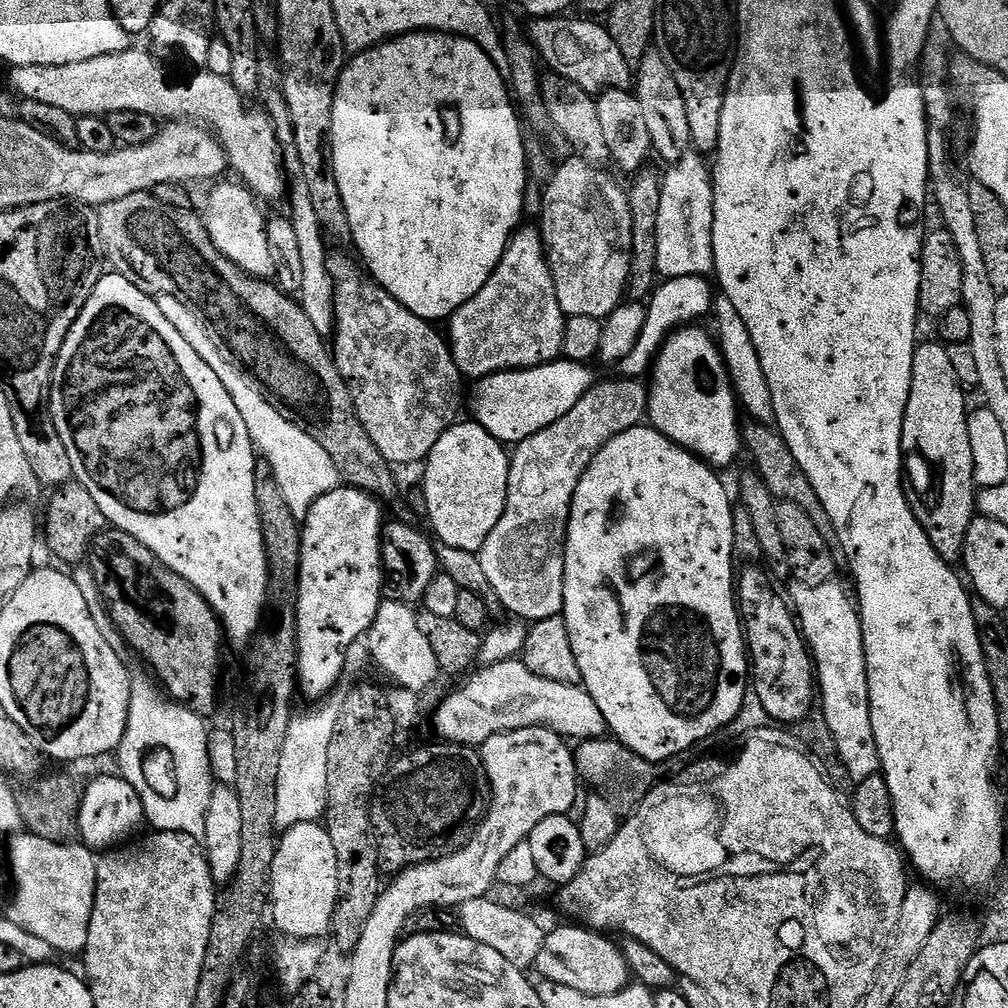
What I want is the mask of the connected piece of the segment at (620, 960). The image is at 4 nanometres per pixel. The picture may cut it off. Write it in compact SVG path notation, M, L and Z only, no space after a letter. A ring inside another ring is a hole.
M584 926L576 928L556 928L544 937L542 950L538 950L538 958L534 965L537 977L558 982L562 986L570 986L570 990L578 990L591 996L618 994L628 987L630 973L623 951L610 941L607 935Z

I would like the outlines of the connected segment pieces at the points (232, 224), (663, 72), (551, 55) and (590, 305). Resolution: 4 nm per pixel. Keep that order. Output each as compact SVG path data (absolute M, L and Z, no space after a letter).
M217 183L217 188L209 194L208 209L202 212L204 225L208 227L208 236L230 263L236 264L248 275L257 278L271 277L274 273L274 260L266 234L266 216L260 213L261 205L257 197L253 196L243 183L235 183Z
M648 51L642 62L635 65L634 95L638 98L638 106L642 106L646 130L650 130L652 152L660 155L665 165L678 163L690 150L690 122L686 118L686 102L682 98L682 90L678 90L678 82L668 63L660 57L659 51Z
M535 17L529 21L526 36L537 55L542 56L551 71L582 86L587 93L596 96L609 88L627 91L632 84L632 66L626 62L607 27L570 17Z
M571 158L564 165L557 167L547 181L548 189L544 192L544 205L540 208L540 221L538 227L540 236L544 239L544 251L548 258L548 263L552 265L552 277L554 278L554 290L558 294L558 306L564 311L565 317L581 316L582 318L594 318L604 321L614 309L619 308L626 296L628 279L632 273L632 215L630 214L630 202L627 191L608 173L604 168L594 168L579 158Z

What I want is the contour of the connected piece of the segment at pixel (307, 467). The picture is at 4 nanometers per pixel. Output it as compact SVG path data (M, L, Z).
M157 296L155 302L162 314L166 314L170 326L174 326L174 330L178 330L178 334L182 334L182 338L186 338L194 350L198 350L202 362L206 362L206 366L218 374L222 386L226 386L226 394L234 398L234 406L238 406L238 414L242 414L242 422L246 422L252 446L262 457L263 463L270 466L272 476L282 490L282 498L286 498L286 506L297 518L307 516L308 508L315 500L322 498L322 494L333 492L341 483L334 462L330 462L330 454L326 454L326 450L322 450L322 446L318 446L310 434L294 426L294 422L286 422L286 418L282 418L282 414L278 414L278 410L274 410L274 406L262 398L255 384L249 381L233 361L221 354L208 331L198 322L198 318L194 318L194 314L190 314L183 302L173 296Z

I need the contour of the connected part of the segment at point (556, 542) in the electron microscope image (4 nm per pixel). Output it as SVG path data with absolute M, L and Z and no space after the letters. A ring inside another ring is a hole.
M623 379L604 380L594 383L588 393L568 414L565 414L554 422L553 425L546 426L545 429L538 431L532 437L526 438L524 441L515 445L514 451L510 456L510 478L508 479L508 497L506 498L506 510L502 514L502 518L498 522L498 526L494 526L494 530L490 530L490 534L486 538L486 542L480 548L478 553L482 562L482 570L486 573L486 582L490 582L490 586L494 590L494 594L498 594L500 599L500 607L506 613L511 614L515 619L525 622L535 622L537 620L545 620L546 618L554 618L561 615L564 611L564 551L566 550L566 538L568 537L568 519L570 518L570 510L572 509L572 499L574 498L574 490L578 486L578 482L582 478L582 474L590 466L590 462L598 454L598 450L602 446L606 446L606 442L610 442L610 438L614 438L618 434L622 434L626 430L637 427L645 419L648 410L648 389L639 379Z

